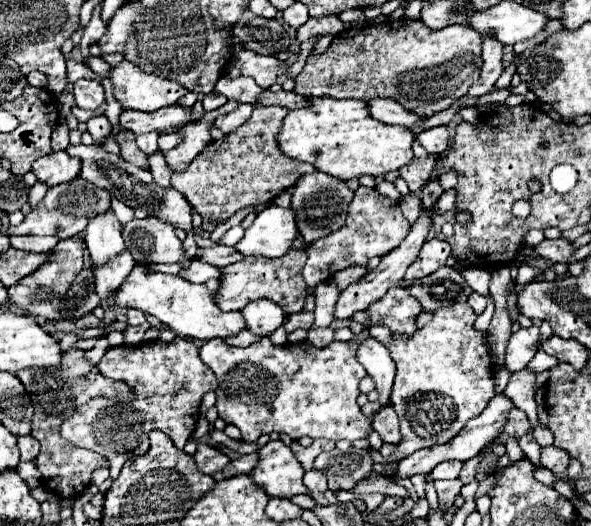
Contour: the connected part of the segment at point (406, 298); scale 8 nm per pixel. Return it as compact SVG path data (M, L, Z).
M394 284L388 288L386 296L370 304L368 312L372 322L382 322L392 332L412 336L416 330L416 316L422 312L422 308L402 284Z

